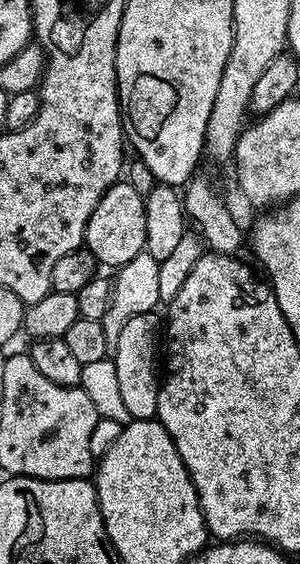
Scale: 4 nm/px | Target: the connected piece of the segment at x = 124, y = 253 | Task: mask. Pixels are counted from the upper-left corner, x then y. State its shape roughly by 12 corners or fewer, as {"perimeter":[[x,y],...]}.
{"perimeter":[[112,184],[94,206],[83,247],[123,267],[146,242],[144,196]]}

